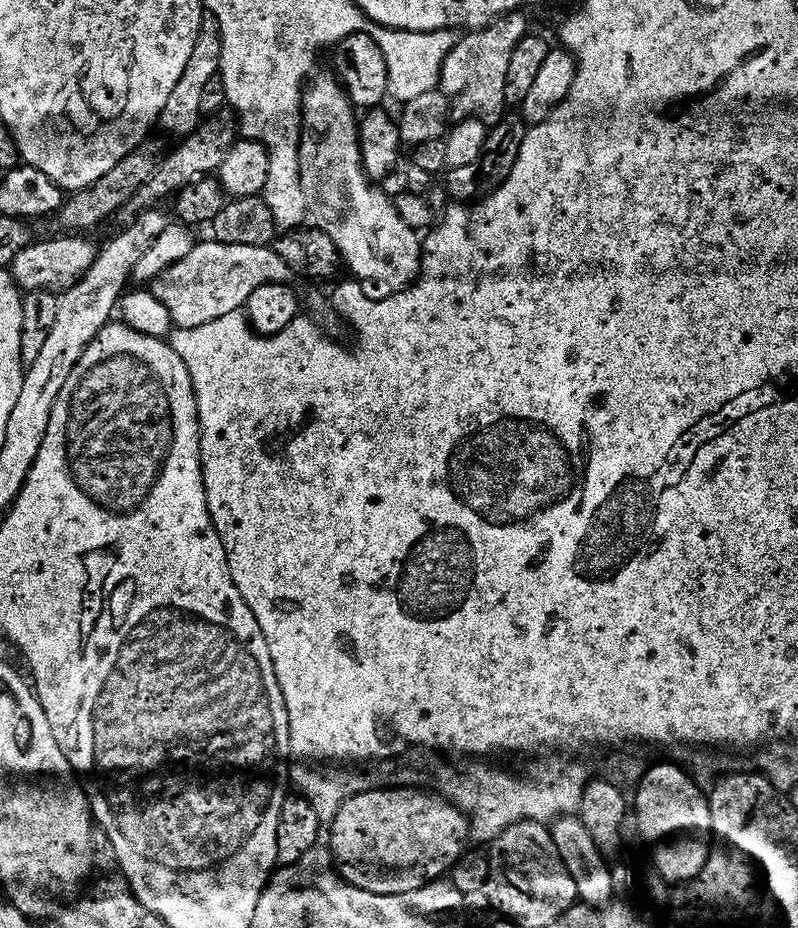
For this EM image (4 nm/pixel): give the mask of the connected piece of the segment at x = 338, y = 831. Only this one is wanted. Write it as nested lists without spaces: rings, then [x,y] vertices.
[[[383,787],[379,790],[358,792],[351,796],[330,822],[332,844],[330,851],[338,871],[348,883],[363,892],[379,896],[401,896],[422,890],[445,874],[459,862],[466,852],[464,843],[470,840],[470,821],[460,808],[431,791],[414,788]]]

